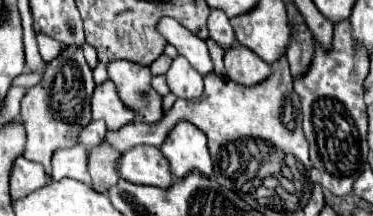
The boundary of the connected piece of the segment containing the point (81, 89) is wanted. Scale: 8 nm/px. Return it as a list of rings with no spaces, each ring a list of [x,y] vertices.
[[[66,48],[66,56],[46,64],[44,78],[38,86],[28,88],[22,98],[22,124],[26,128],[26,160],[38,162],[44,166],[48,180],[52,180],[52,154],[60,148],[72,148],[78,144],[80,130],[92,122],[90,98],[96,84],[92,70],[84,60],[82,48]]]

